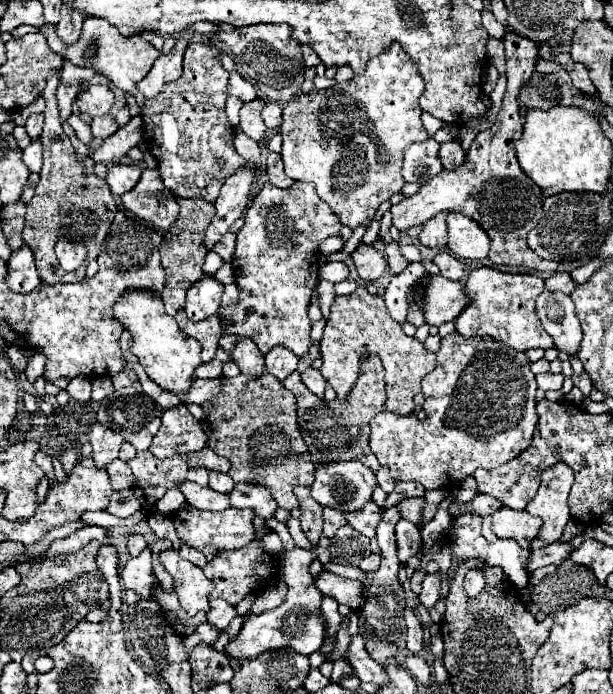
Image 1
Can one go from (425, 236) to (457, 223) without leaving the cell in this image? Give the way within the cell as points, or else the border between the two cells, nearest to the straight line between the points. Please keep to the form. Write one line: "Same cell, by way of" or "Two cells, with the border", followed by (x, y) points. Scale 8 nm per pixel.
Two cells, with the border (445, 248), (448, 240), (446, 217), (449, 215), (449, 212)

